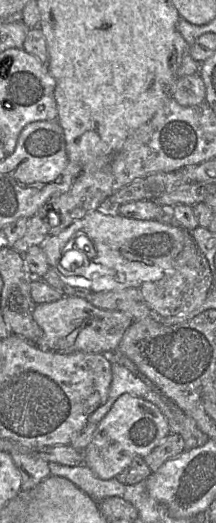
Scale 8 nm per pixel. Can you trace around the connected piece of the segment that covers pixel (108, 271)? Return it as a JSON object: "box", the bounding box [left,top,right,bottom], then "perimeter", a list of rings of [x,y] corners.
{"box":[40,210,190,292],"perimeter":[[[94,210],[74,221],[60,233],[49,237],[40,247],[50,268],[65,277],[90,280],[91,292],[139,289],[145,282],[157,281],[175,265],[190,231],[165,220],[136,220],[115,211]]]}

